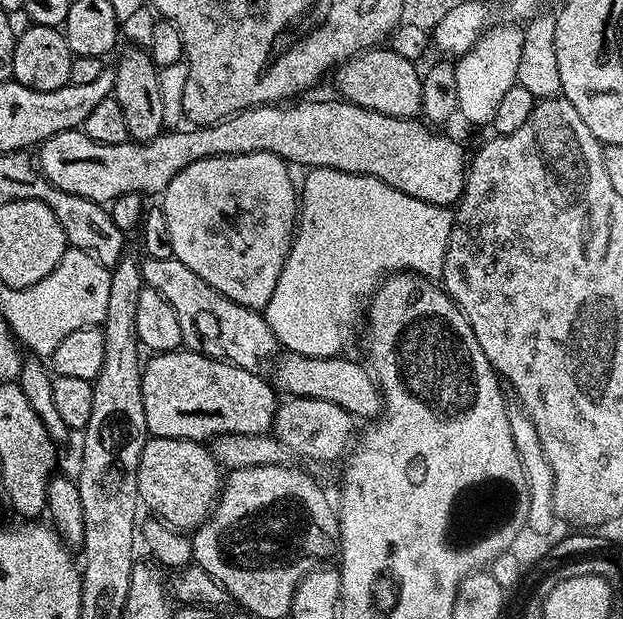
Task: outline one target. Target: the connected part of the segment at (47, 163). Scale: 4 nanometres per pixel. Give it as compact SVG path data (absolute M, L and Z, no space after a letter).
M296 99L291 103L269 103L267 105L251 105L249 109L238 111L234 115L224 117L220 121L216 121L213 125L197 125L189 128L189 133L171 133L165 131L158 134L152 141L137 143L131 139L122 143L98 143L94 139L90 139L80 129L67 129L58 135L54 135L50 139L46 139L39 146L38 164L44 178L54 186L55 189L62 191L70 191L70 195L82 195L82 199L90 199L91 201L99 201L101 203L111 203L114 199L118 199L127 193L138 193L141 195L149 195L148 193L163 194L164 188L170 183L170 179L174 179L174 175L178 175L190 163L196 163L198 159L206 159L207 157L225 157L226 155L234 155L235 153L277 153L282 160L291 163L293 166L304 165L303 167L311 167L314 169L337 169L338 171L346 171L347 173L361 173L367 177L377 177L382 179L382 183L386 183L390 187L394 187L398 191L402 191L406 195L414 195L414 199L422 199L426 203L434 203L435 205L446 205L449 207L455 206L459 202L460 197L464 193L464 178L466 176L466 153L464 157L464 149L452 137L443 137L443 132L437 131L435 128L429 127L423 120L413 119L411 117L395 117L394 115L382 115L378 111L370 111L364 109L361 105L352 105L350 102L343 99L335 99L336 101L304 101L305 99Z

